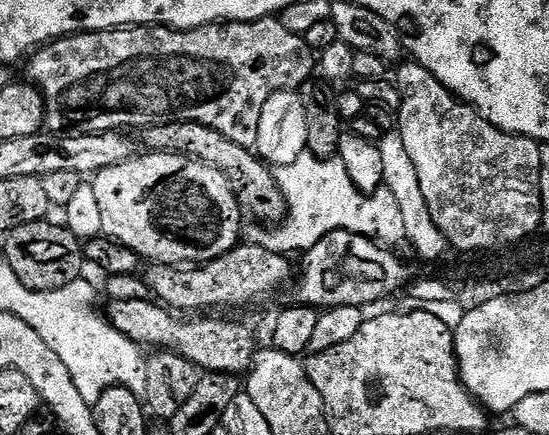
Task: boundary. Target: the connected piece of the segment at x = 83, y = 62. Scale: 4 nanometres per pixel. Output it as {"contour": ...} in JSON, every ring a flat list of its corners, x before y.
{"contour":[[265,16,262,20,231,20,215,24,205,24,202,28,167,28,164,26,130,26,127,28,110,28,108,32,79,32,76,36,62,36,44,46,38,47,28,57,29,76,41,97,45,100,44,127,58,136,83,136,97,133,129,130,144,130,152,124,186,120,199,122,203,126,211,126,211,130,219,130,223,138,231,138,231,142,239,142,239,146,250,150,256,149,259,138,259,118,267,98,276,92,288,92,300,89,302,84,310,83,315,72,315,53,307,46,304,36,297,36,276,16]]}

